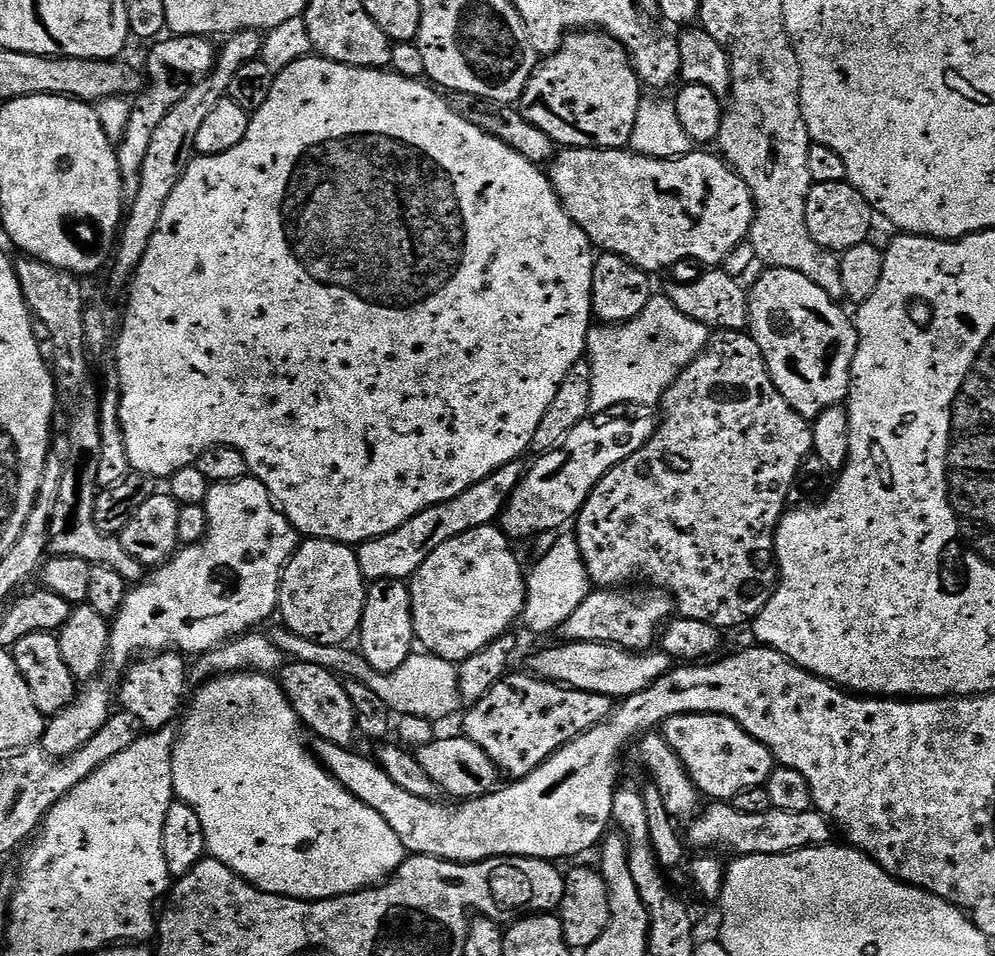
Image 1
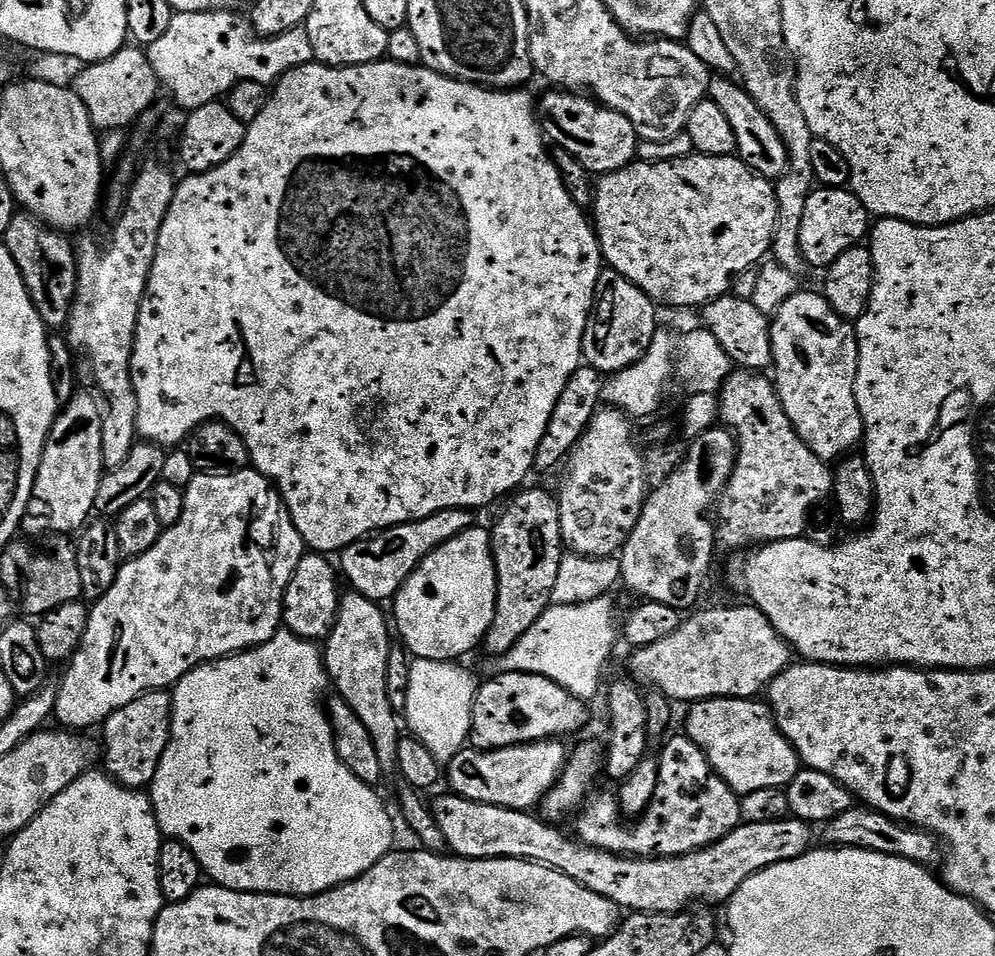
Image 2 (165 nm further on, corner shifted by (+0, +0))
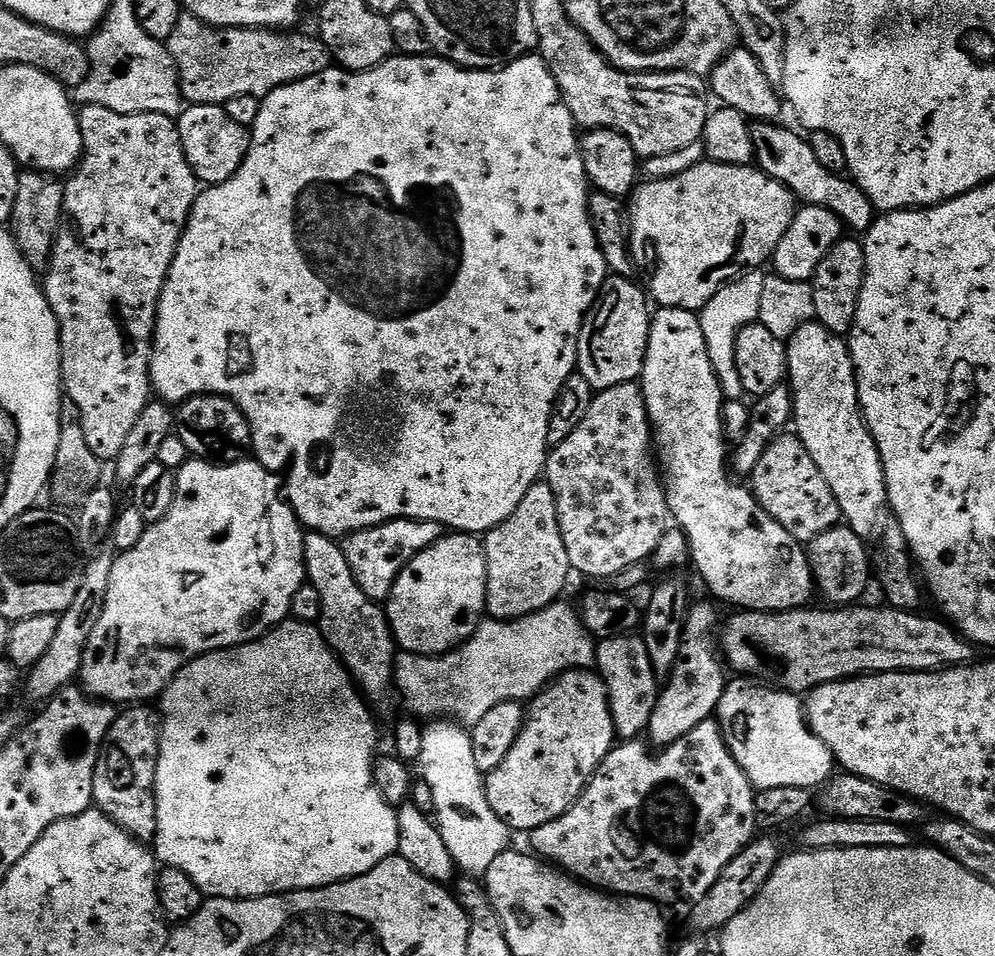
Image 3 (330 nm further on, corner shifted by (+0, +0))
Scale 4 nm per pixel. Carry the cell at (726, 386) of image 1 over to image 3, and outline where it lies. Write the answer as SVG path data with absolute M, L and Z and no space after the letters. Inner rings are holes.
M781 434L773 440L762 458L758 458L758 466L750 473L751 480L750 491L762 510L805 546L818 534L841 523L840 507L834 494L830 494L830 486L826 486L826 478L822 478L822 470L814 466L814 458L810 458L795 434Z

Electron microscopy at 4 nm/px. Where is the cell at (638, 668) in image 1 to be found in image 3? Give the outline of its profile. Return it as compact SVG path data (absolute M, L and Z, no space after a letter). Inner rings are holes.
M805 606L799 610L785 610L782 612L753 612L751 610L740 610L732 616L722 628L722 656L726 661L727 667L732 668L733 673L739 674L744 678L751 678L756 682L763 682L765 685L781 689L785 692L795 692L797 694L807 694L812 689L822 686L826 682L834 682L835 680L851 680L854 676L873 676L874 674L882 674L883 672L934 672L946 668L958 668L967 666L977 659L977 649L971 640L964 639L959 635L951 623L945 622L943 619L931 620L928 616L920 616L916 612L904 612L901 608L893 608L891 606L883 606L884 608L860 608L861 606L836 606L832 612L823 612L820 608L812 608L813 606Z

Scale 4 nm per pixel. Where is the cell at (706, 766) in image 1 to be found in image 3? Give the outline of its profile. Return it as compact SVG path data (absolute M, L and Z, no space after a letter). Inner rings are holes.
M732 678L725 683L724 693L716 707L715 721L720 725L726 746L742 766L746 778L757 790L775 790L777 786L802 786L813 790L828 783L834 775L832 751L808 725L806 704L795 692L761 686L748 678Z

